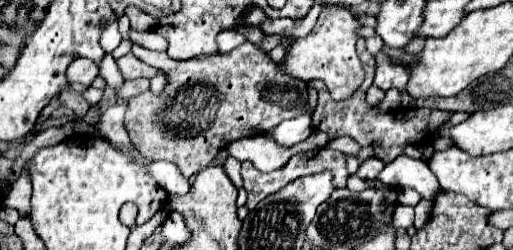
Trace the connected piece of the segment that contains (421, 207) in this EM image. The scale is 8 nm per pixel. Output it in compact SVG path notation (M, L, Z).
M422 199L418 205L416 205L416 219L414 219L414 227L416 229L422 229L424 223L428 221L430 217L430 209L432 209L432 201L426 201Z

